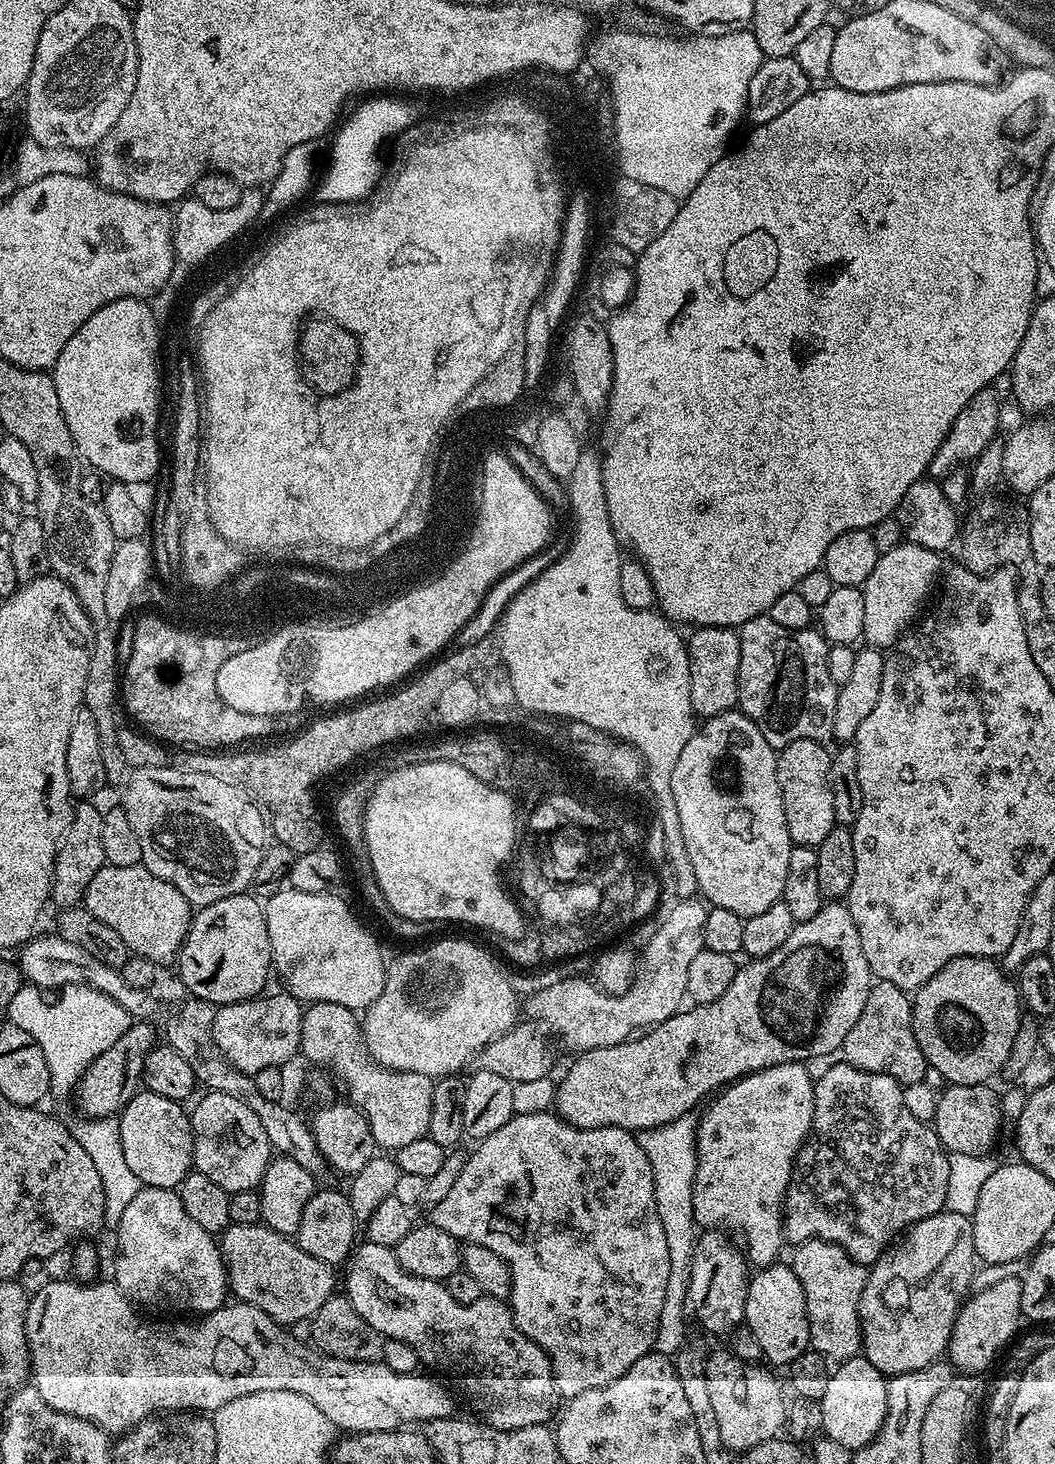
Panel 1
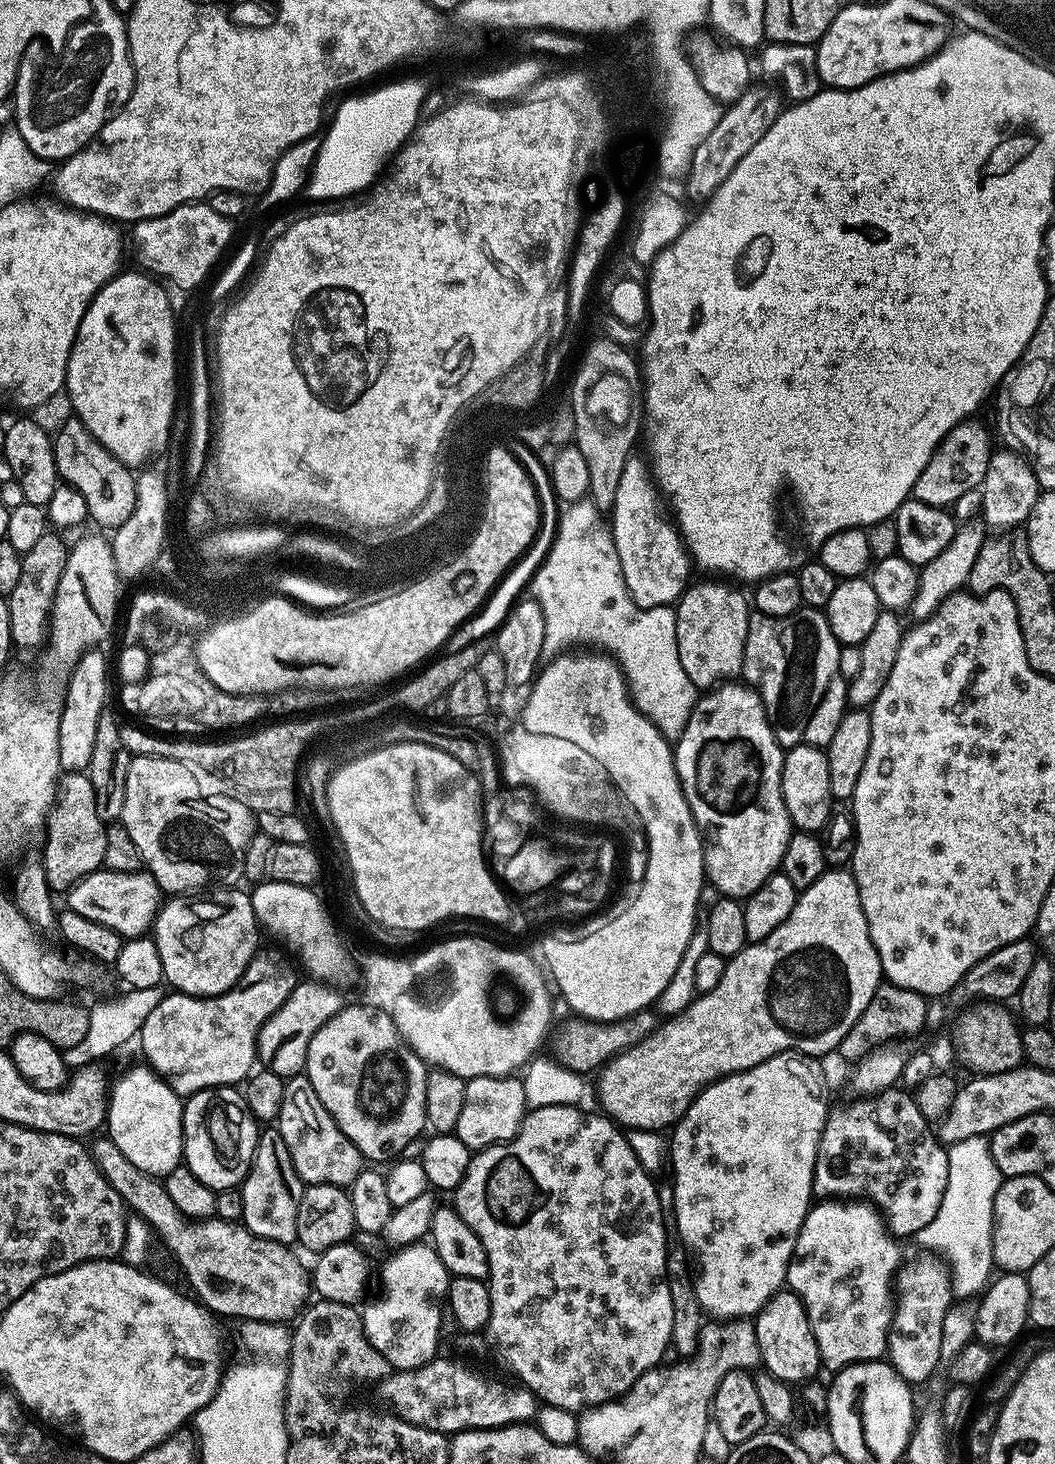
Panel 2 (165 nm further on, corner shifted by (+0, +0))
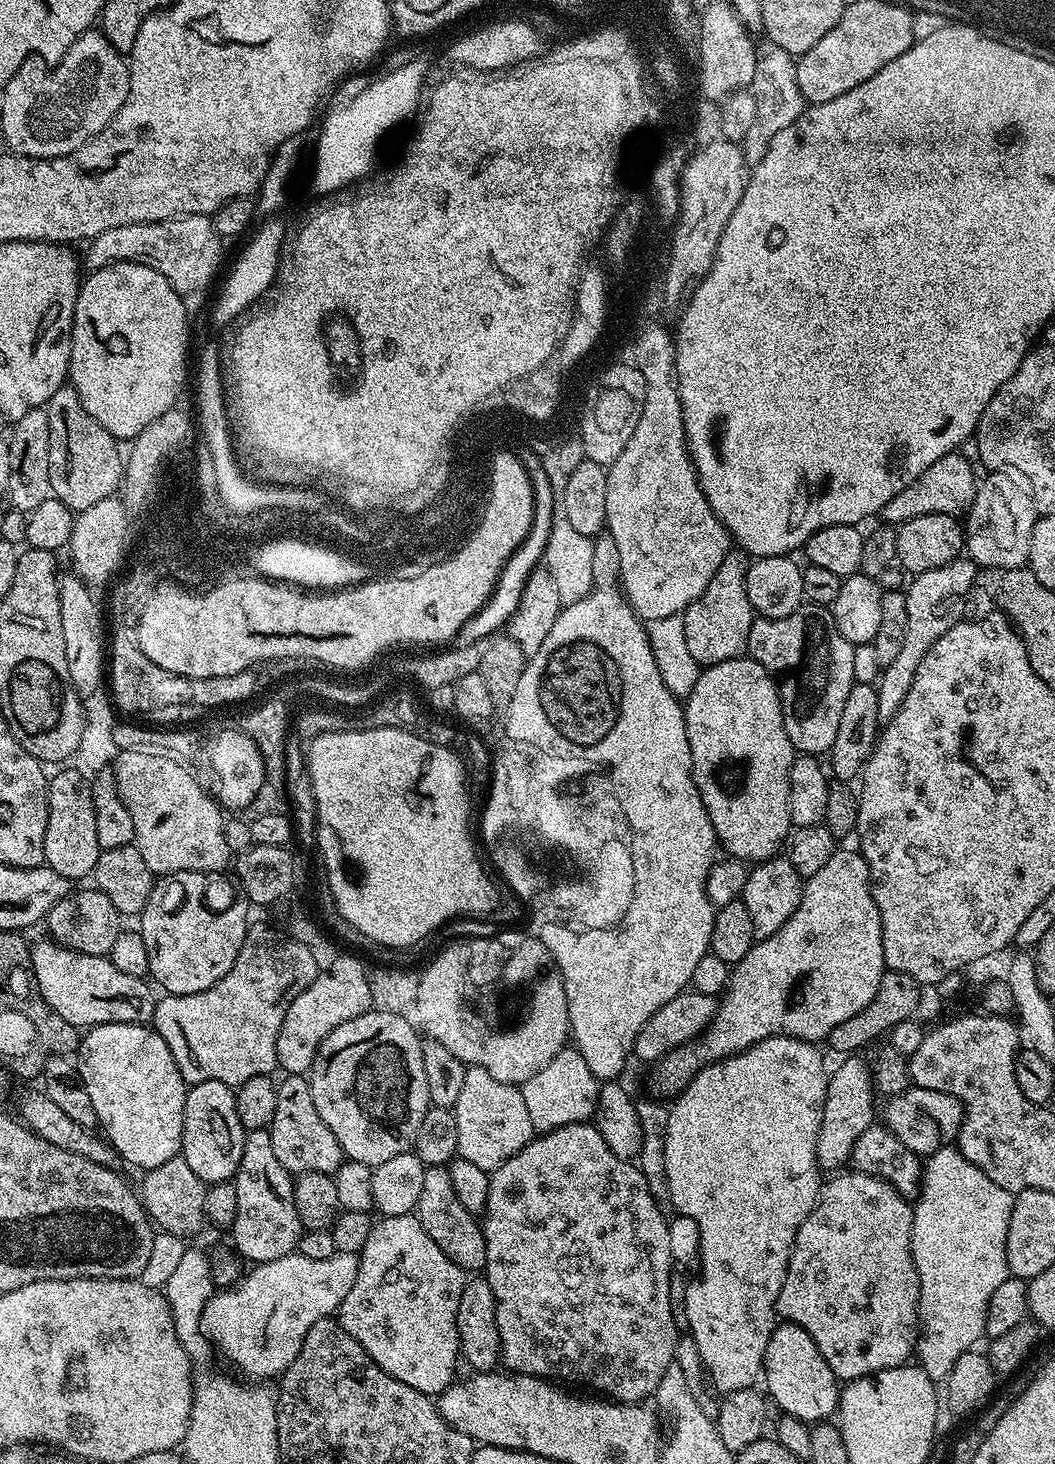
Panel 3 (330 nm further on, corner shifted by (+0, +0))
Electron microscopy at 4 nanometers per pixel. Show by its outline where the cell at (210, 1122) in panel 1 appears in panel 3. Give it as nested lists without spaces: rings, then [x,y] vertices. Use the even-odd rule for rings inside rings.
[[[217,1080],[191,1085],[184,1098],[184,1138],[182,1141],[182,1158],[202,1178],[205,1185],[222,1184],[231,1181],[242,1162],[244,1137],[246,1130],[238,1118],[236,1109],[236,1093],[231,1087]]]

